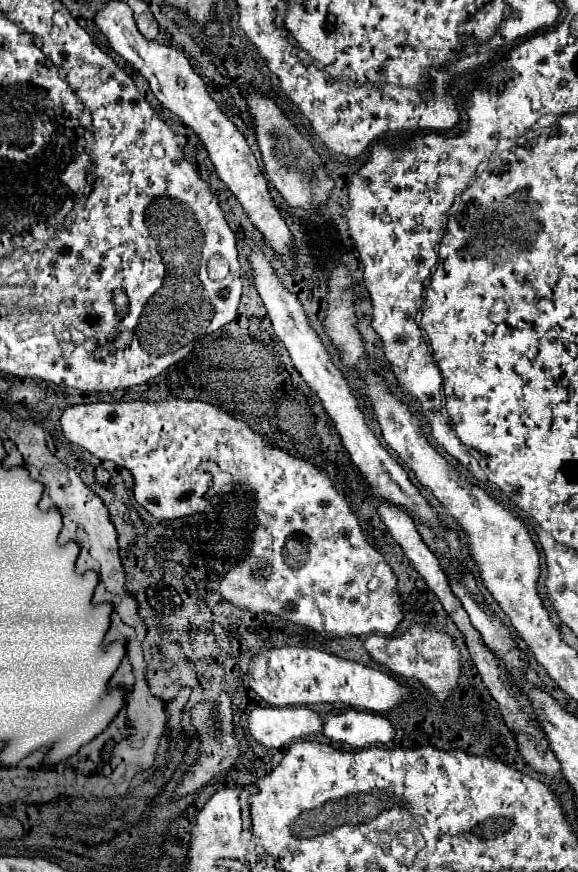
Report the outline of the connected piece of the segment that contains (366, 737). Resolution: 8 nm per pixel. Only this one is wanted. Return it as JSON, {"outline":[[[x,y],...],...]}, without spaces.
{"outline":[[[345,707],[325,715],[323,735],[331,741],[363,749],[375,743],[389,743],[395,737],[395,729],[385,715]]]}

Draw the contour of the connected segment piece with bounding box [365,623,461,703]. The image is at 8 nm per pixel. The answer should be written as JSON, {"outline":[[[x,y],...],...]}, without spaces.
{"outline":[[[411,625],[407,633],[401,637],[387,637],[387,635],[371,635],[365,639],[365,649],[373,657],[373,661],[381,663],[387,671],[393,675],[405,677],[405,679],[417,679],[423,687],[427,687],[441,703],[449,699],[453,687],[459,681],[459,651],[453,643],[453,639],[437,629],[431,629],[429,625]]]}

